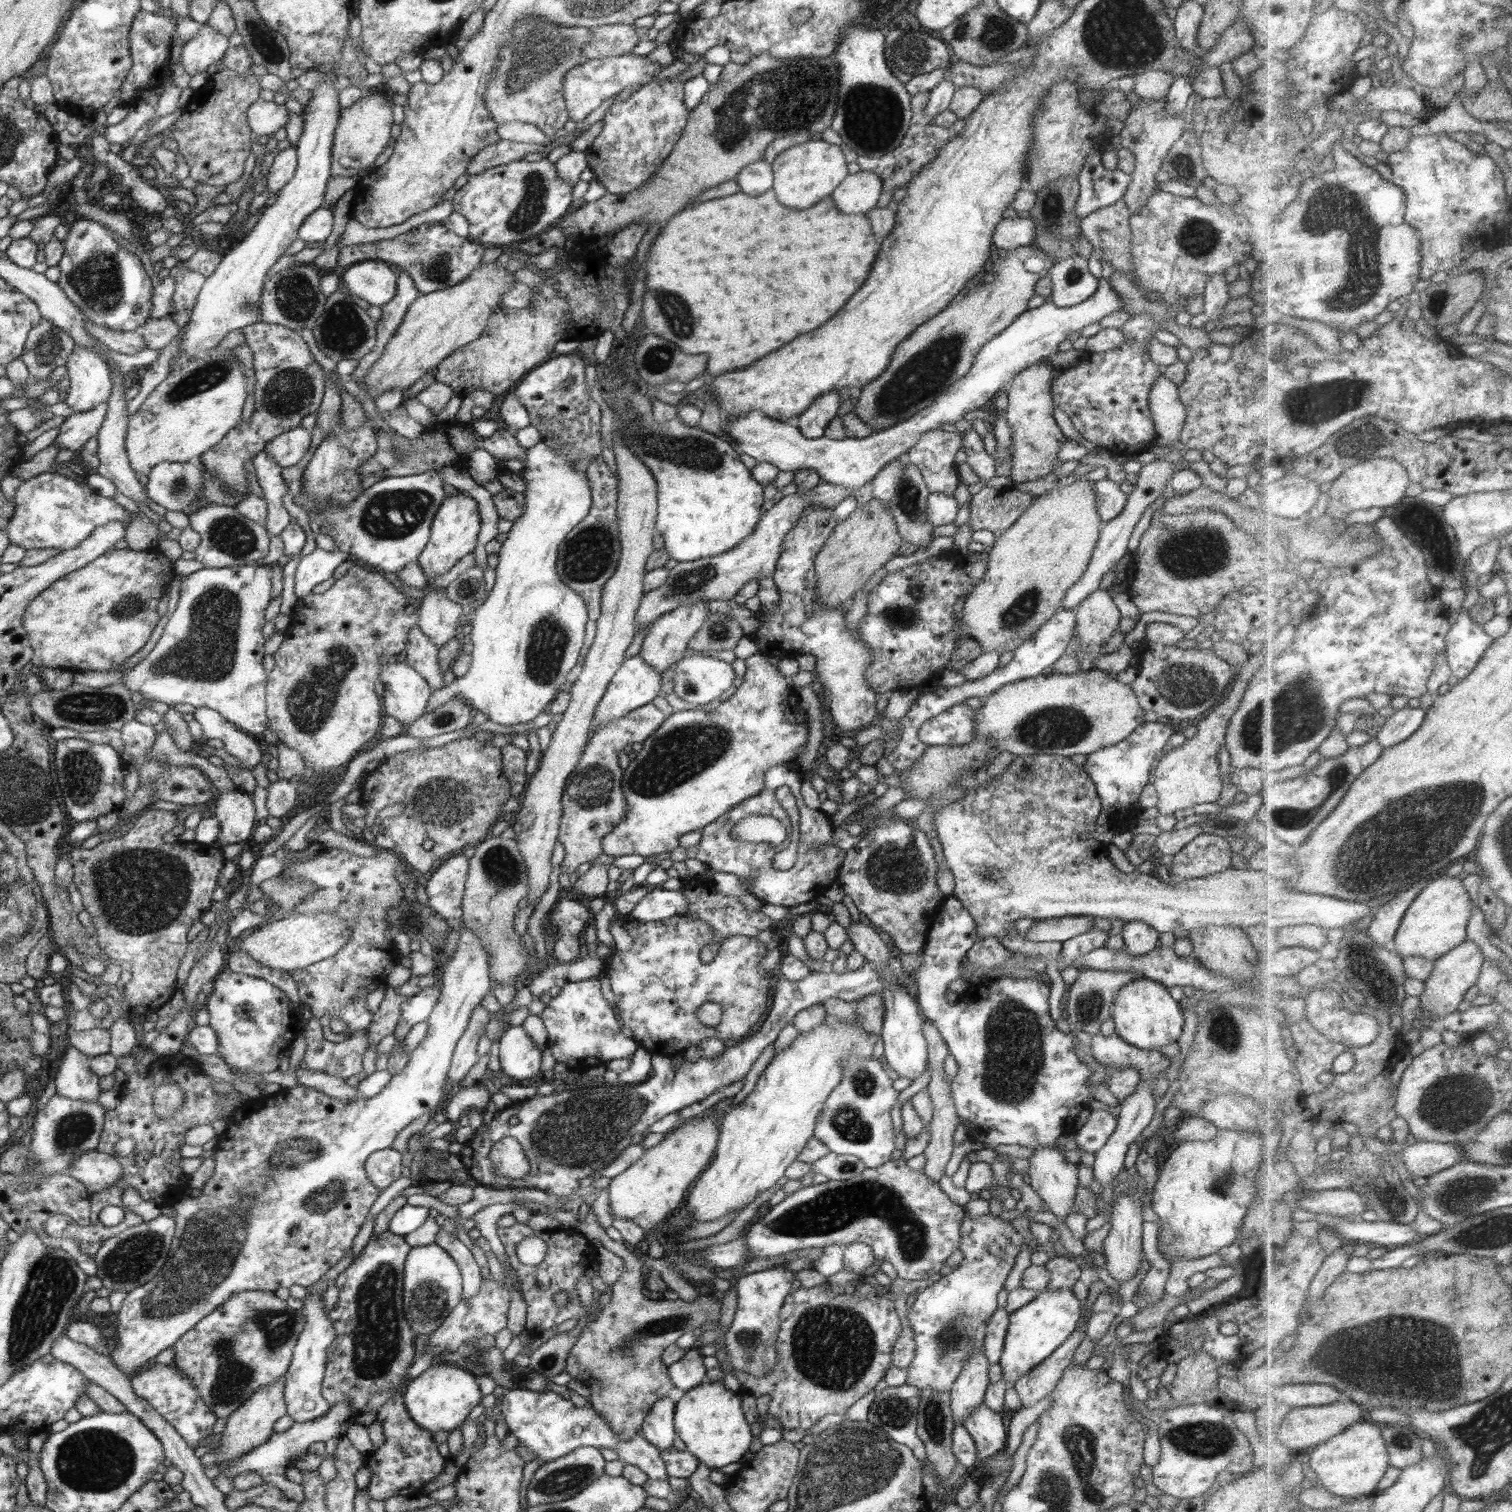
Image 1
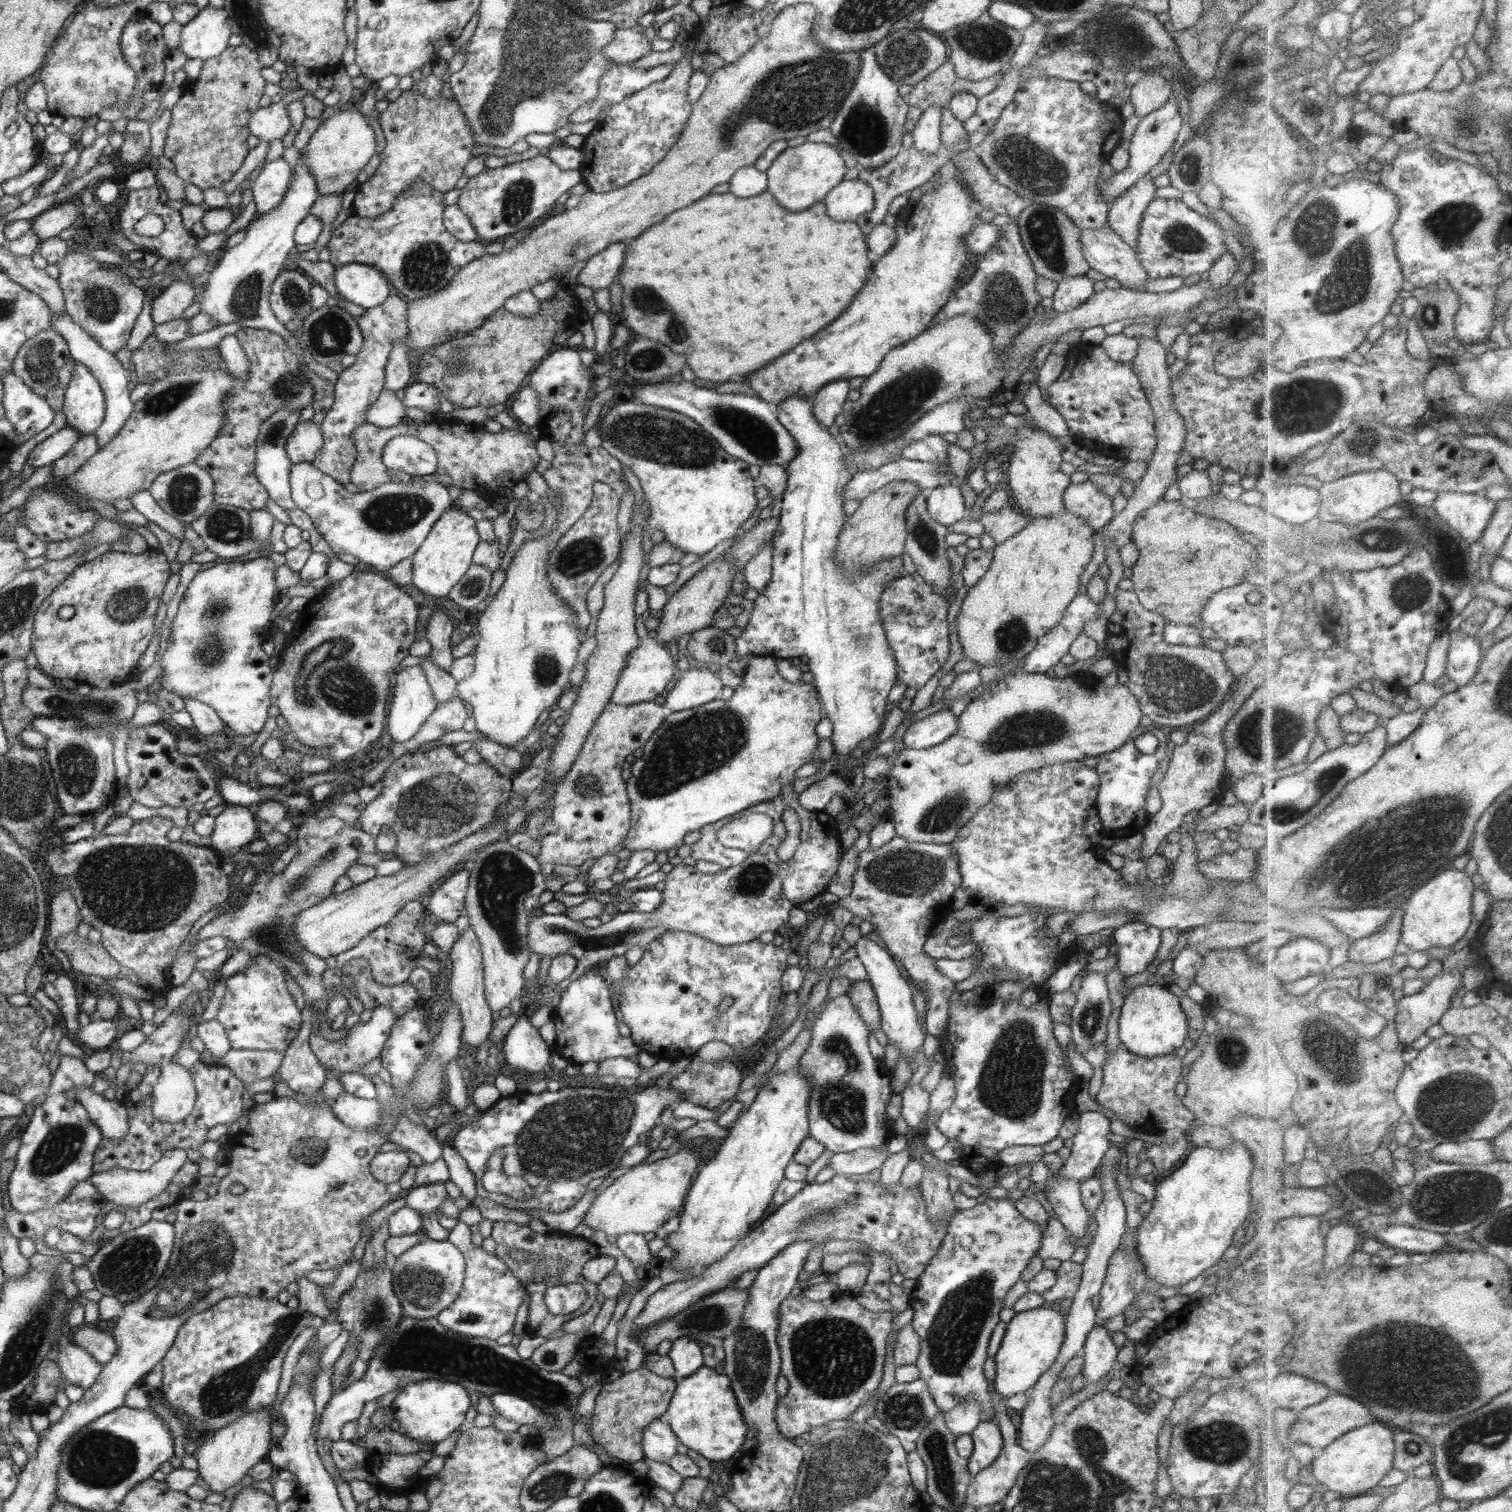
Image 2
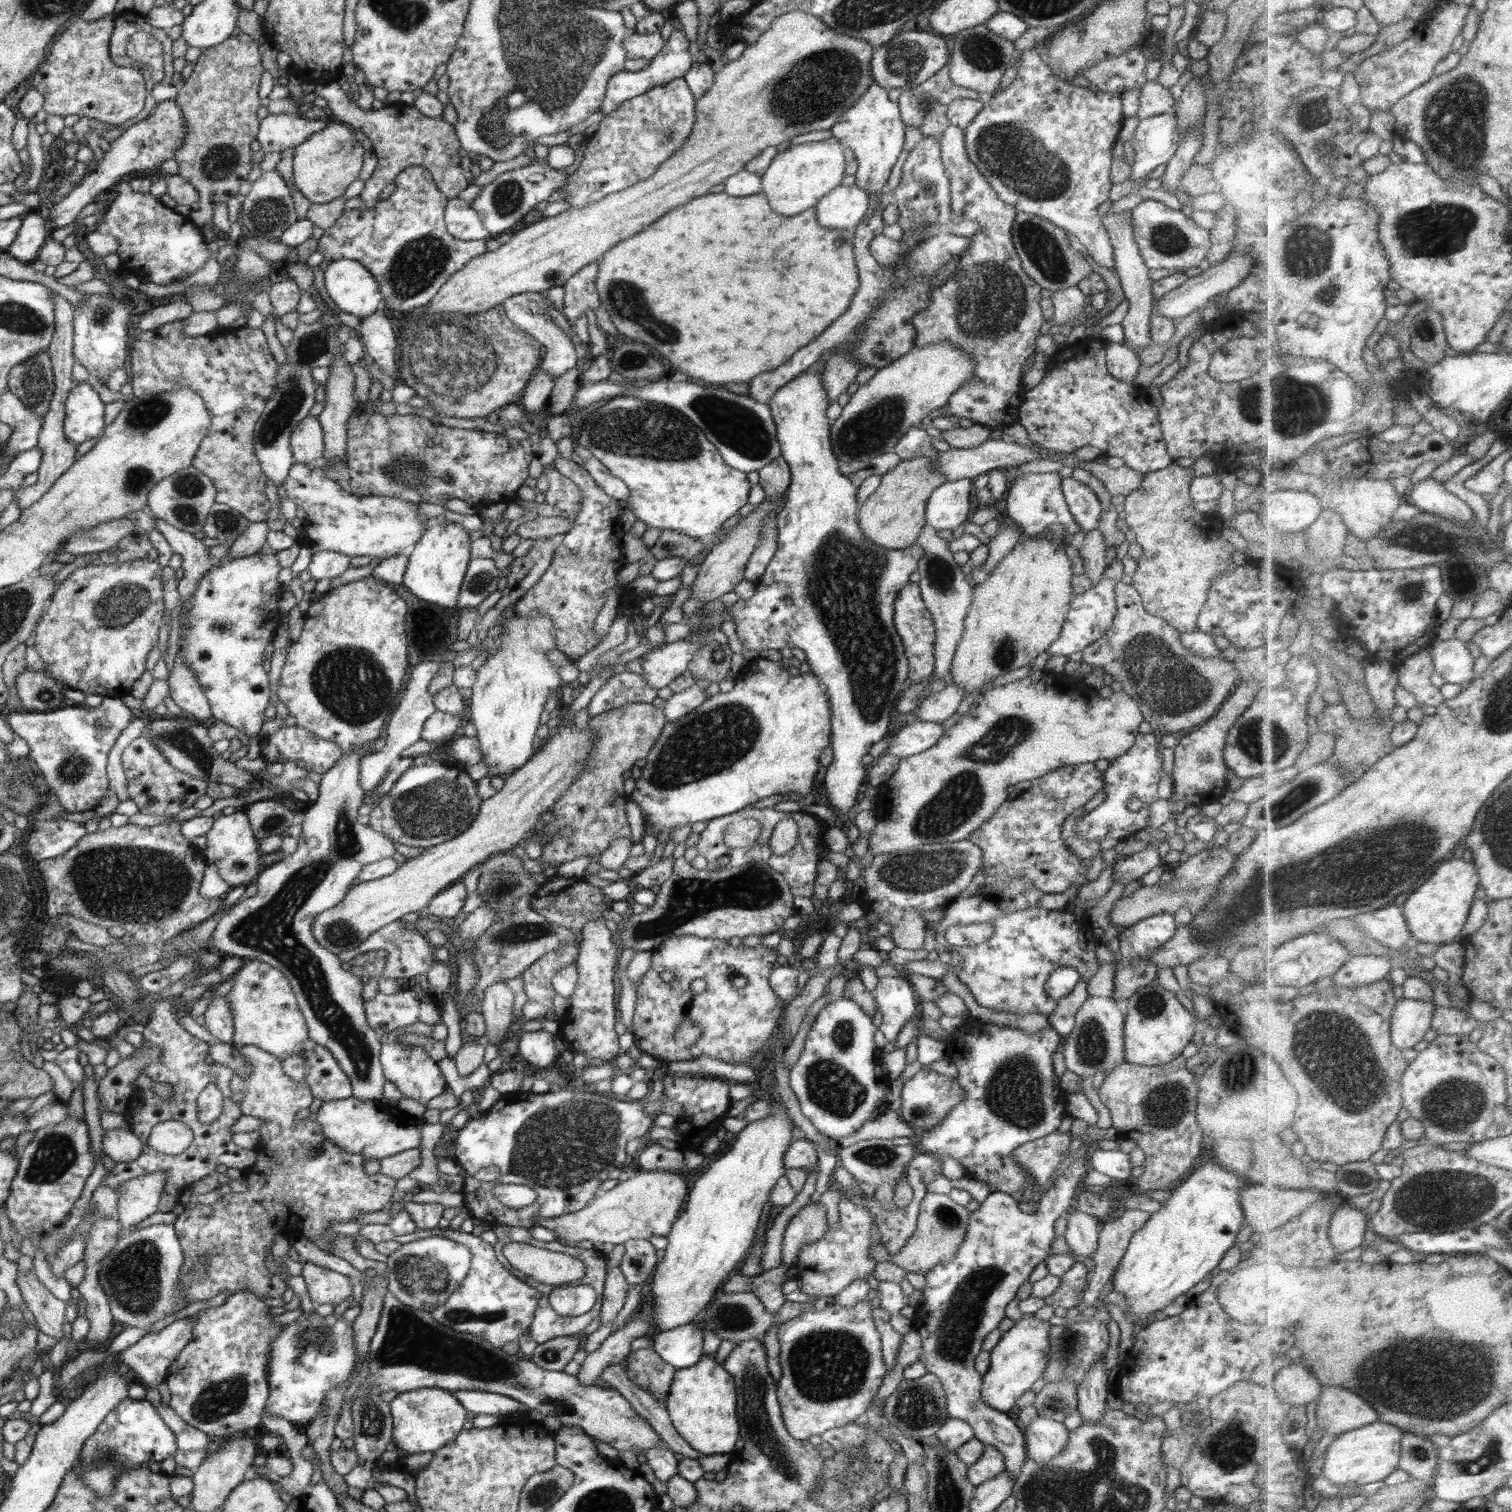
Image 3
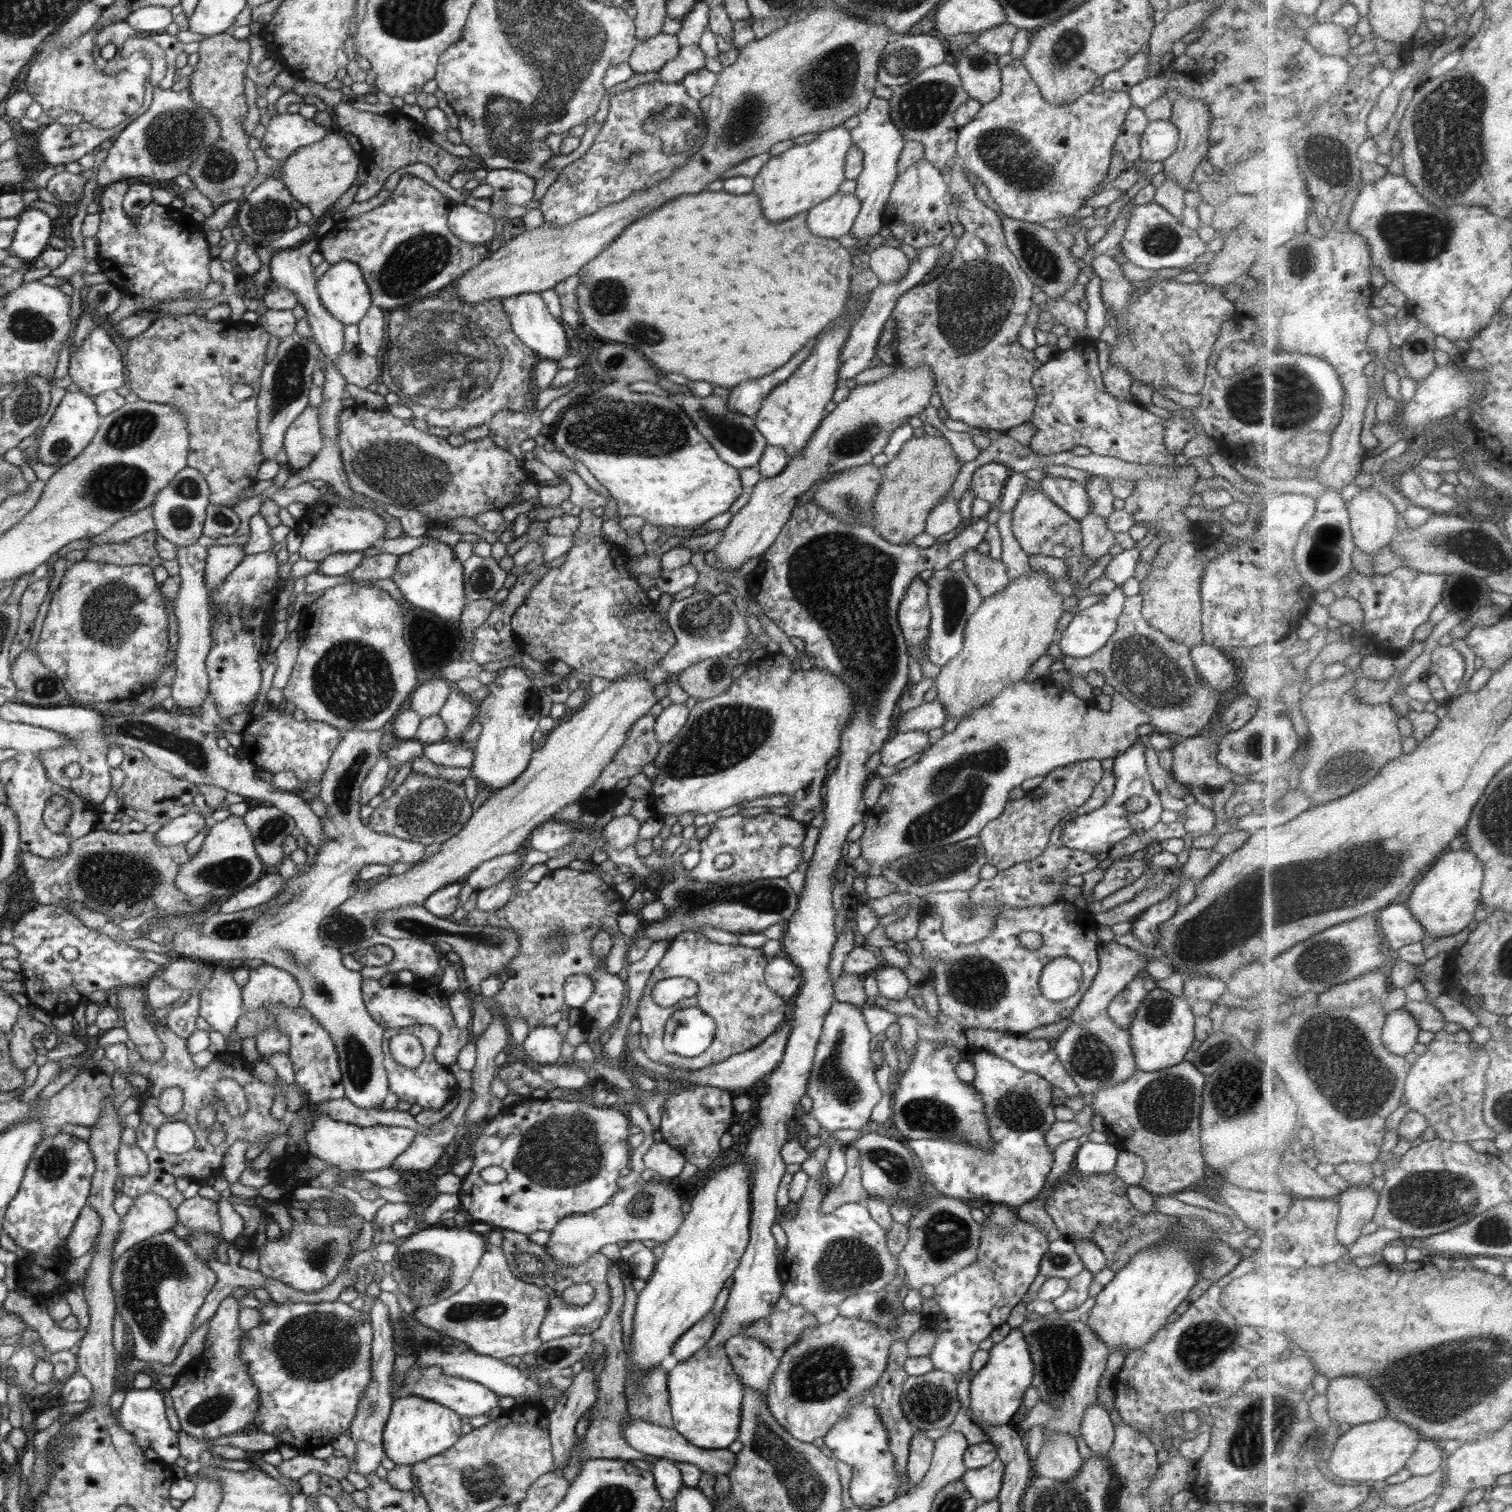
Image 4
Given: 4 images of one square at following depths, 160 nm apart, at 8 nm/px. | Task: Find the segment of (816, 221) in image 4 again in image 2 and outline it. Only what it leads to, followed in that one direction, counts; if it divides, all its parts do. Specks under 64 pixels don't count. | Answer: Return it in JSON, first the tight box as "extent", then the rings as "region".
{"extent":[824,178,874,222],"region":[[[859,178],[843,180],[824,197],[826,214],[838,222],[855,221],[874,208],[873,188]]]}

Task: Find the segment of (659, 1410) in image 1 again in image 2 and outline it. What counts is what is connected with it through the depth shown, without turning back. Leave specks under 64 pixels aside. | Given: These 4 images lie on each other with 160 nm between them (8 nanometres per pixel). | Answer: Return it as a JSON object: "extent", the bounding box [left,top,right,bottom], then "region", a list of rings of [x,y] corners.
{"extent":[641,1416,680,1463],"region":[[[663,1416],[644,1429],[641,1445],[645,1458],[654,1462],[667,1463],[678,1452],[680,1443]]]}

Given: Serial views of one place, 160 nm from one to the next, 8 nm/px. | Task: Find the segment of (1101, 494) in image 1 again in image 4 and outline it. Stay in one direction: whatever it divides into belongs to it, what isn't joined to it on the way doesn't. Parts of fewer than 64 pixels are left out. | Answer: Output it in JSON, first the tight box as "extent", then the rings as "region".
{"extent":[1039,474,1091,521],"region":[[[1046,474],[1039,485],[1044,494],[1047,494],[1049,499],[1058,505],[1058,508],[1078,521],[1091,510],[1088,507],[1089,496],[1086,487],[1079,482]]]}

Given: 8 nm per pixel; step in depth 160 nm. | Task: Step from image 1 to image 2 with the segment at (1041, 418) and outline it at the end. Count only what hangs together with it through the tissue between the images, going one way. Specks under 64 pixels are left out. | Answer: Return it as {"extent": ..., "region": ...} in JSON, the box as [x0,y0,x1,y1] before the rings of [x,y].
{"extent":[1003,426,1071,518],"region":[[[1037,426],[1034,429],[1032,427],[1022,427],[1017,430],[1020,439],[1012,445],[1014,450],[1008,451],[1008,468],[1003,470],[1006,475],[1005,487],[1009,489],[1009,495],[1011,496],[1010,501],[1012,501],[1019,510],[1028,514],[1030,518],[1055,516],[1055,514],[1059,514],[1066,509],[1064,506],[1063,494],[1066,487],[1071,483],[1068,478],[1069,475],[1060,471],[1060,463],[1063,460],[1063,452],[1066,450],[1058,441],[1056,441],[1056,439],[1052,439],[1053,436],[1042,431]]]}

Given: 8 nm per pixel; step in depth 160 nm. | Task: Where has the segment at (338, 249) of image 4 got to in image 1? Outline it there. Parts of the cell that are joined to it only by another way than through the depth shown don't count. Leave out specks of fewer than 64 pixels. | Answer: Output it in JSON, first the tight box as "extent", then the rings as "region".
{"extent":[337,222,485,294],"region":[[[431,222],[419,224],[408,232],[388,240],[342,247],[339,250],[337,264],[342,270],[360,262],[380,260],[388,263],[390,267],[396,266],[398,270],[408,272],[412,280],[415,280],[420,293],[431,294],[456,286],[463,282],[464,278],[468,278],[477,270],[485,248],[485,245],[470,242],[467,238],[454,234],[442,222]]]}

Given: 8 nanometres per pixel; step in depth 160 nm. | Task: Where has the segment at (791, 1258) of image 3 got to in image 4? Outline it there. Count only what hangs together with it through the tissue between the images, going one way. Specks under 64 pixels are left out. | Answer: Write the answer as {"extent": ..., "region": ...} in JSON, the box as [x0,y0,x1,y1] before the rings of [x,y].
{"extent":[820,1145,871,1214],"region":[[[849,1145],[845,1149],[845,1155],[847,1160],[846,1174],[842,1177],[838,1187],[823,1198],[820,1208],[824,1214],[830,1214],[833,1210],[838,1209],[840,1205],[846,1205],[847,1202],[864,1204],[871,1198],[862,1186],[862,1169],[859,1165],[858,1149]]]}

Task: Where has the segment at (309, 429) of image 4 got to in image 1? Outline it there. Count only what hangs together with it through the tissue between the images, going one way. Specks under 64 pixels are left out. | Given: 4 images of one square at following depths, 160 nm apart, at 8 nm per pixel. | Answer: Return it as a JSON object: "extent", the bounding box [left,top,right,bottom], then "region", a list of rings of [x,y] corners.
{"extent":[264,426,312,468],"region":[[[298,426],[280,434],[279,437],[273,438],[268,442],[267,449],[264,449],[264,451],[268,451],[269,455],[276,462],[279,462],[283,468],[284,466],[298,464],[306,456],[310,444],[312,444],[310,430]]]}

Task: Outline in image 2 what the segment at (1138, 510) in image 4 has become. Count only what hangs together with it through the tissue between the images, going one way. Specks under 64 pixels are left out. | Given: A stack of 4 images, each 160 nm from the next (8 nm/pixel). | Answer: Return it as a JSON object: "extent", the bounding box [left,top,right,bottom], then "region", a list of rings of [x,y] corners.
{"extent":[1130,498,1258,627],"region":[[[1162,498],[1158,499],[1151,507],[1142,509],[1132,523],[1131,541],[1138,547],[1139,557],[1137,563],[1131,568],[1132,576],[1130,580],[1133,582],[1133,591],[1137,594],[1141,605],[1153,613],[1160,613],[1168,623],[1176,624],[1178,626],[1193,627],[1193,624],[1200,622],[1202,609],[1206,603],[1211,600],[1211,596],[1216,594],[1219,590],[1227,589],[1240,584],[1240,580],[1244,580],[1246,570],[1250,570],[1254,566],[1254,560],[1258,557],[1258,547],[1251,545],[1249,539],[1244,534],[1238,531],[1235,527],[1223,520],[1207,517],[1194,508],[1185,508],[1180,501],[1168,501]]]}

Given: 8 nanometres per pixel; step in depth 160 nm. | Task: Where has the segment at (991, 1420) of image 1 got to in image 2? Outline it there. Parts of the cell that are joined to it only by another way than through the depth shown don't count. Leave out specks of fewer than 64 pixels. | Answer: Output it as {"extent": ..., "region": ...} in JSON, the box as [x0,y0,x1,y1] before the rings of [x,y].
{"extent":[967,1420,1003,1476],"region":[[[983,1420],[972,1431],[973,1451],[967,1458],[967,1469],[972,1476],[988,1468],[1000,1456],[1003,1447],[1003,1436],[997,1423]]]}

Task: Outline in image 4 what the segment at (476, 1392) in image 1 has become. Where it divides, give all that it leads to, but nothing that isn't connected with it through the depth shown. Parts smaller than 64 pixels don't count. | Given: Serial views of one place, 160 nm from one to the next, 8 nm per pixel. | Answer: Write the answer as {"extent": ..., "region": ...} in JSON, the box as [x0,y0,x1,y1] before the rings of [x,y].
{"extent":[383,1394,462,1465],"region":[[[416,1394],[402,1395],[392,1403],[389,1419],[383,1430],[385,1455],[395,1464],[415,1465],[444,1453],[461,1437],[462,1417],[450,1407]]]}

